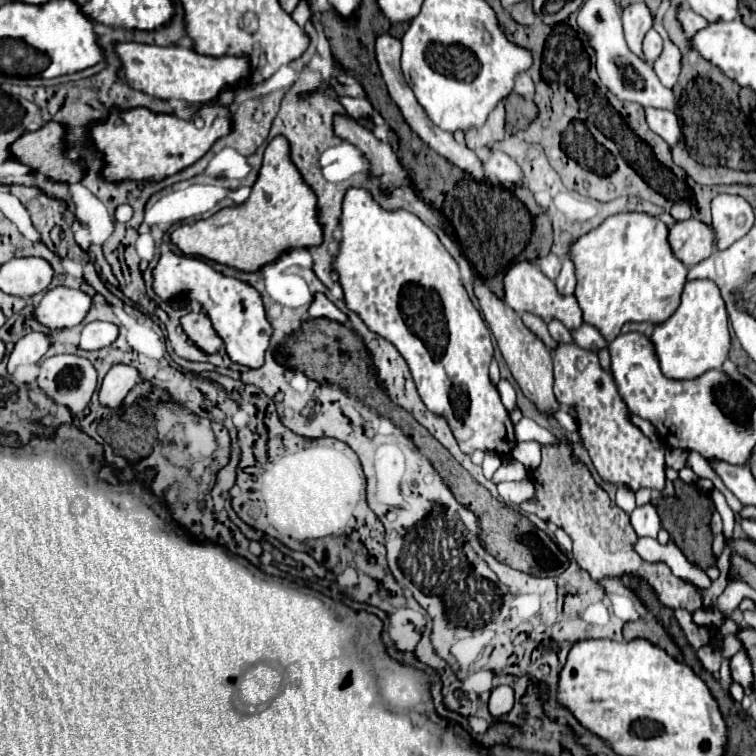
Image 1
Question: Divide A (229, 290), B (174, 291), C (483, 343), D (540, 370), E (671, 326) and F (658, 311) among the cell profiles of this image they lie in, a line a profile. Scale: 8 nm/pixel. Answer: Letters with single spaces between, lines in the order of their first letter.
A B
C
D
E
F

